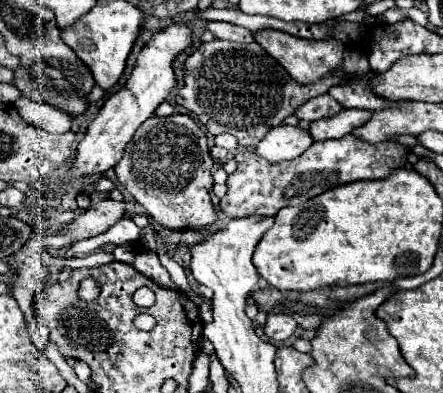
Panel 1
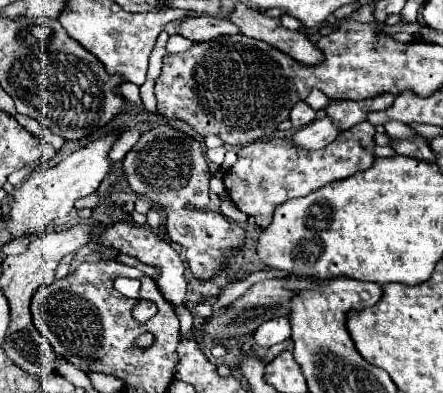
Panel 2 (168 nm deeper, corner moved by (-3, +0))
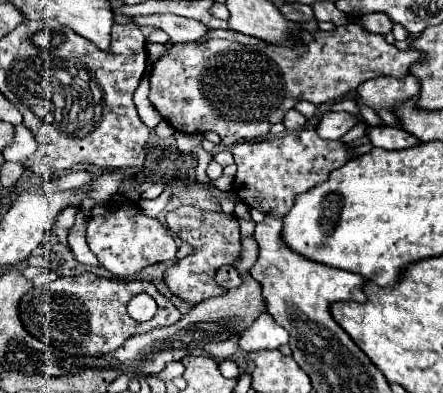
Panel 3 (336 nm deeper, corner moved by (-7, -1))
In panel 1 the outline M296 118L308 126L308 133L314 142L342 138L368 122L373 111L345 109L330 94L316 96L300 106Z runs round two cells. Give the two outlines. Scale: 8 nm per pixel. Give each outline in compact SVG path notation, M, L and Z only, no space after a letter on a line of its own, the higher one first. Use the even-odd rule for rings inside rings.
M326 93L308 100L307 104L300 106L300 109L296 111L295 116L301 123L308 125L310 122L316 120L333 118L344 110L344 106L330 97L330 94Z
M345 109L333 118L310 122L307 125L308 133L314 142L342 138L345 134L351 134L352 130L364 125L372 116L373 111Z

